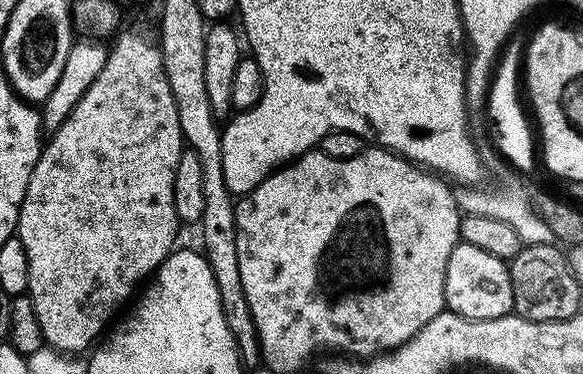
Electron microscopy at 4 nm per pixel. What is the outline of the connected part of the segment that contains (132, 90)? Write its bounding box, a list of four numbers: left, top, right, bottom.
[16,27,184,353]

